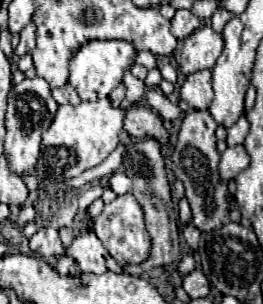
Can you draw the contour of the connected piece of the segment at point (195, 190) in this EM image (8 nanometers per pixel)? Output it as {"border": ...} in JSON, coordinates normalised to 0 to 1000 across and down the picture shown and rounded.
{"border":[[[738,359],[707,372],[684,438],[677,438],[677,470],[646,516],[662,576],[707,615],[707,648],[730,681],[730,727],[760,760],[837,753],[852,727],[867,720],[867,615],[829,582],[837,503],[821,497],[821,451],[814,451],[821,418],[829,405],[814,398],[791,359],[783,365]]]}

